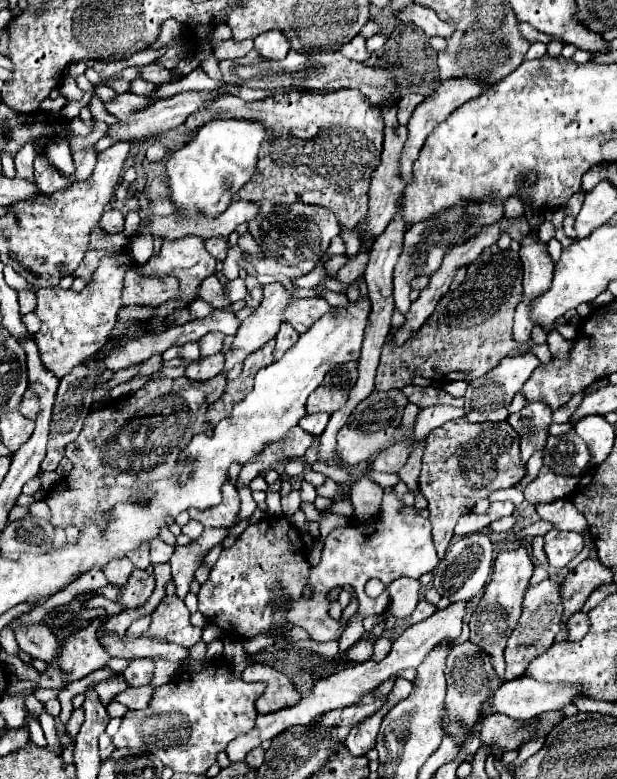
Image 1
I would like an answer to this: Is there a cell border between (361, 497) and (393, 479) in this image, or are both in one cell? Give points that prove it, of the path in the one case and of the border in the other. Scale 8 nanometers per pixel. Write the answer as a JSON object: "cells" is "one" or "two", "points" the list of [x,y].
{"cells":"two","points":[[363,474],[368,473],[371,479],[373,479],[375,483],[378,483],[384,489]]}

